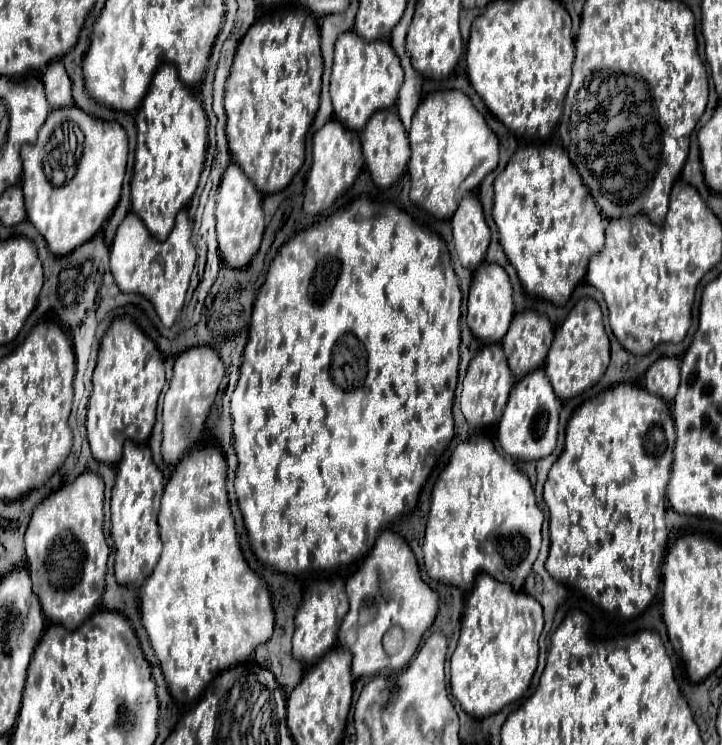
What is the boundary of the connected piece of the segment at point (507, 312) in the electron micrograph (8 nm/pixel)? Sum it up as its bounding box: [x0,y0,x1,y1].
[467,262,513,344]

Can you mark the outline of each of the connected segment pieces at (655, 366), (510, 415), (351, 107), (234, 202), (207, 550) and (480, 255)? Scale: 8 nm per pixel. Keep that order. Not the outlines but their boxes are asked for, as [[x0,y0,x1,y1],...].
[[645,356,679,402],[497,368,561,460],[331,30,403,130],[217,164,265,268],[139,446,273,704],[451,192,491,270]]

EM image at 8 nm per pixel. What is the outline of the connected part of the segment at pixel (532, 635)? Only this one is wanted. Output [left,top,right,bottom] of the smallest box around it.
[451,572,543,718]

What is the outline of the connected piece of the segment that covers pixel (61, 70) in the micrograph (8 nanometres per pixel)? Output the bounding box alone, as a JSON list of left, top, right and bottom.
[43,60,73,108]

